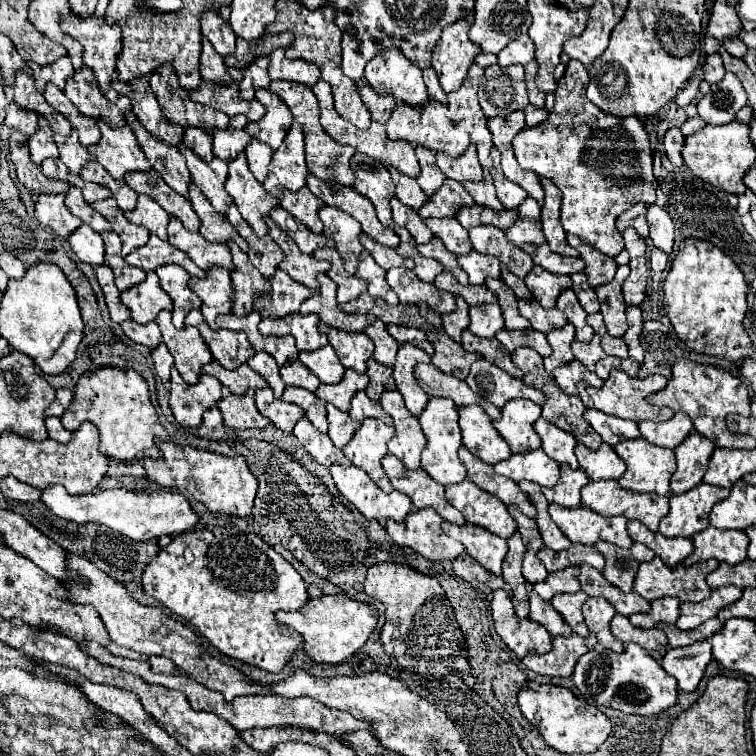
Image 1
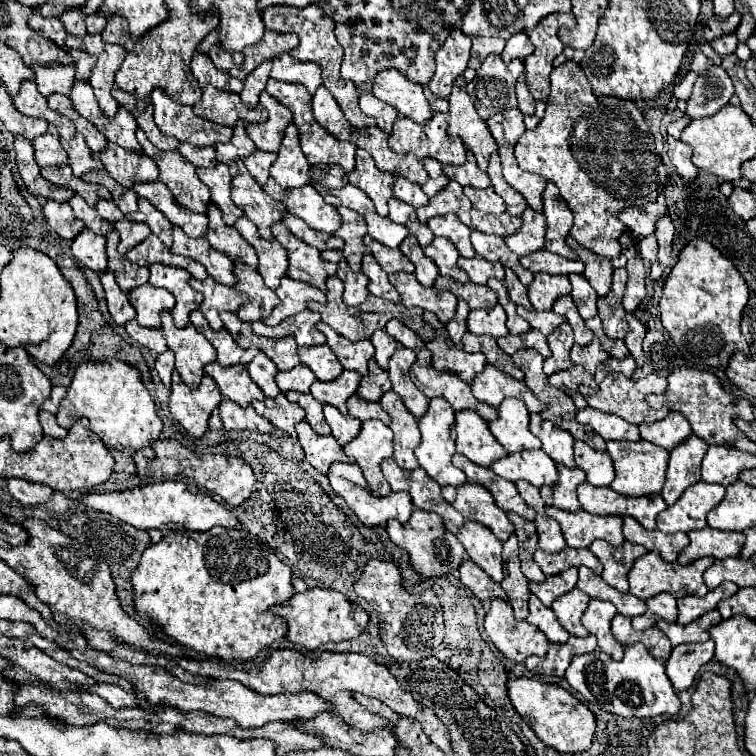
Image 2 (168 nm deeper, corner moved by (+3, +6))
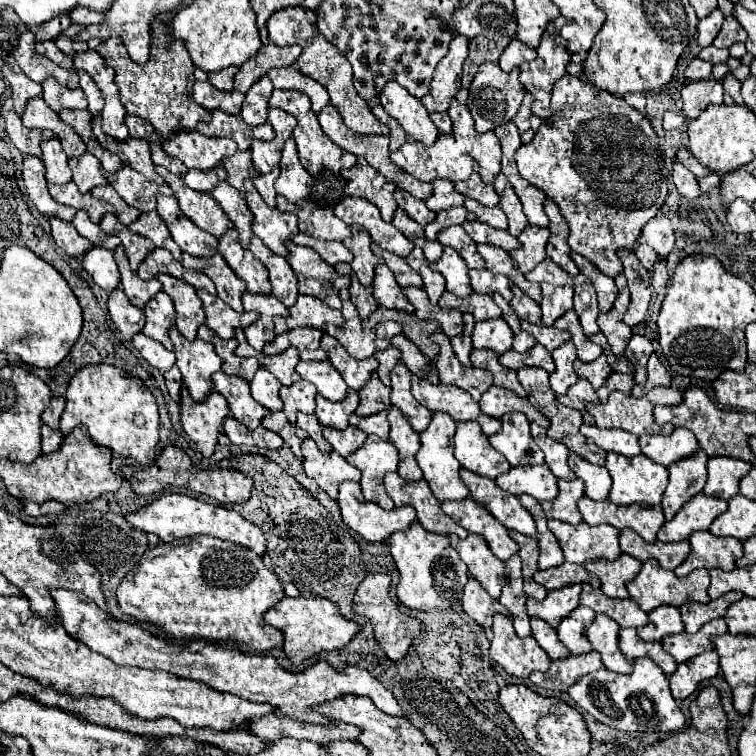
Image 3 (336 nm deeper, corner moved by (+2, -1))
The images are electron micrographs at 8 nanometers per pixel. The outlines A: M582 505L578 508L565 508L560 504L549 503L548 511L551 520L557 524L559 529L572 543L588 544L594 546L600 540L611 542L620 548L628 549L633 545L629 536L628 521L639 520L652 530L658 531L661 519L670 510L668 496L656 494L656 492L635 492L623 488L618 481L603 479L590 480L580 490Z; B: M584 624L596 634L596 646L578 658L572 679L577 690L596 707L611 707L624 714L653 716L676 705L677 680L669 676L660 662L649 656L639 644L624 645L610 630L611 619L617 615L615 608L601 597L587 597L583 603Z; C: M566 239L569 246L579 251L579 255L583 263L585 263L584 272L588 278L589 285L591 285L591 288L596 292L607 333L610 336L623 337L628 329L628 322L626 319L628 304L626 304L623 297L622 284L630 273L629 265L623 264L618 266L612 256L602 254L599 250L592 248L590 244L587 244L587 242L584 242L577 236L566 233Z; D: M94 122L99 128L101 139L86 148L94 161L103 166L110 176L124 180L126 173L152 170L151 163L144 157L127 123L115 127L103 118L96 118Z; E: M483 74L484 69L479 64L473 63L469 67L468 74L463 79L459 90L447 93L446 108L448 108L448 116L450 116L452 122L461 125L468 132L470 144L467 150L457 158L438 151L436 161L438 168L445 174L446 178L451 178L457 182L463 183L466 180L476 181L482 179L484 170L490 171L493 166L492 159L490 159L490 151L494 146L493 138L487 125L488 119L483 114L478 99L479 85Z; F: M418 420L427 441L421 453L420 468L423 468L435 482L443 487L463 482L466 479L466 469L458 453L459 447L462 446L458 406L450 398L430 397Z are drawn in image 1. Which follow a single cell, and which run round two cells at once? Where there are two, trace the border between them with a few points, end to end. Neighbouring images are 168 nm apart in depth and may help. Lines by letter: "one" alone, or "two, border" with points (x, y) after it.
A: two, border (582, 505), (584, 504), (603, 515), (622, 515), (628, 520)
B: two, border (597, 643), (618, 652), (625, 645)
C: two, border (618, 266), (614, 275), (608, 281), (601, 283), (594, 289)
D: one
E: two, border (470, 143), (474, 145), (478, 163), (484, 169)
F: one

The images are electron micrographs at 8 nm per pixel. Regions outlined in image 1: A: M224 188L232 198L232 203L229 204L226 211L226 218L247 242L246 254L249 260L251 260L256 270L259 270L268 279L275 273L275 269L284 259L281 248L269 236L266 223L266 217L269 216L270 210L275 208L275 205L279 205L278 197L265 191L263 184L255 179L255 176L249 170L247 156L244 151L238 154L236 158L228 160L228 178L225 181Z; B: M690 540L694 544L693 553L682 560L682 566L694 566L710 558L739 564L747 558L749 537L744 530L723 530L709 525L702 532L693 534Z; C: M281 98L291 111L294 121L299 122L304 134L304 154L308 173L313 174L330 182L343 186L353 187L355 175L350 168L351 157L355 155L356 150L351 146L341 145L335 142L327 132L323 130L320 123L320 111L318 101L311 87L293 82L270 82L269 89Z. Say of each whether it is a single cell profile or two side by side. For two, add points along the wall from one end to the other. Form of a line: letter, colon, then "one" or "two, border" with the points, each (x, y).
A: two, border (232, 203), (236, 205), (240, 215), (258, 235), (262, 236), (268, 233)
B: one
C: one

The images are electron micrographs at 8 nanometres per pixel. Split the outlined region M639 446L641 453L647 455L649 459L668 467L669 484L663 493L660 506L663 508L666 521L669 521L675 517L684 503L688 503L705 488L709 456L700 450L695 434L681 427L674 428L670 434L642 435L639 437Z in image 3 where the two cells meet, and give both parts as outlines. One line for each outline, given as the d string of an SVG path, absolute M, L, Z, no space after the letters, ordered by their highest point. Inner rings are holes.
M681 427L674 428L670 434L642 435L639 446L641 453L665 467L700 449L695 434Z
M697 449L694 455L668 466L669 484L660 504L666 521L673 519L684 503L703 491L707 482L708 459L705 451Z

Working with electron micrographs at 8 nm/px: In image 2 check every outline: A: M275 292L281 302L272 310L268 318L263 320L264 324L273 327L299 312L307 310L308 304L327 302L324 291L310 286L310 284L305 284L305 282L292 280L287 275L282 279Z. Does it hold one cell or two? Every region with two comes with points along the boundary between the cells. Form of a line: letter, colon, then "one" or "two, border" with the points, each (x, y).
A: one

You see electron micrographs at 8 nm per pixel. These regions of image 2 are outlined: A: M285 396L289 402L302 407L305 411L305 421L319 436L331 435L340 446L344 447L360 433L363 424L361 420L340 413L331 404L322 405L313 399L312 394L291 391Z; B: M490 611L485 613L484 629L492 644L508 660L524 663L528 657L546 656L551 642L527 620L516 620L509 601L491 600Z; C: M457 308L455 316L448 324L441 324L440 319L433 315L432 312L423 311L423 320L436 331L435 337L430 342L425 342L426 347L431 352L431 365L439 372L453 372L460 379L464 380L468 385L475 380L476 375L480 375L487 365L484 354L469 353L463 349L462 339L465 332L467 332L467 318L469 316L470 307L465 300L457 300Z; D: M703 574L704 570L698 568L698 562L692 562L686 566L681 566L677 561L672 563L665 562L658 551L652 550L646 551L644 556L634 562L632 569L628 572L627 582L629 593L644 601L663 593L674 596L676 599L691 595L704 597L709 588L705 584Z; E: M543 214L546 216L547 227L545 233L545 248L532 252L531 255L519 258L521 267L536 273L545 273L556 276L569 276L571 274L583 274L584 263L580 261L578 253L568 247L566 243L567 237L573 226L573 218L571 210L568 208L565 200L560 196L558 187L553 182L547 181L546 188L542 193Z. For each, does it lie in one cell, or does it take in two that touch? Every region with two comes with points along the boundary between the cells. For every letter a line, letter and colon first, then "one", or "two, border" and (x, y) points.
A: two, border (323, 405), (323, 418), (330, 428), (331, 434)
B: one
C: two, border (445, 325), (448, 337), (462, 349)
D: one
E: two, border (544, 249), (567, 259), (578, 259)

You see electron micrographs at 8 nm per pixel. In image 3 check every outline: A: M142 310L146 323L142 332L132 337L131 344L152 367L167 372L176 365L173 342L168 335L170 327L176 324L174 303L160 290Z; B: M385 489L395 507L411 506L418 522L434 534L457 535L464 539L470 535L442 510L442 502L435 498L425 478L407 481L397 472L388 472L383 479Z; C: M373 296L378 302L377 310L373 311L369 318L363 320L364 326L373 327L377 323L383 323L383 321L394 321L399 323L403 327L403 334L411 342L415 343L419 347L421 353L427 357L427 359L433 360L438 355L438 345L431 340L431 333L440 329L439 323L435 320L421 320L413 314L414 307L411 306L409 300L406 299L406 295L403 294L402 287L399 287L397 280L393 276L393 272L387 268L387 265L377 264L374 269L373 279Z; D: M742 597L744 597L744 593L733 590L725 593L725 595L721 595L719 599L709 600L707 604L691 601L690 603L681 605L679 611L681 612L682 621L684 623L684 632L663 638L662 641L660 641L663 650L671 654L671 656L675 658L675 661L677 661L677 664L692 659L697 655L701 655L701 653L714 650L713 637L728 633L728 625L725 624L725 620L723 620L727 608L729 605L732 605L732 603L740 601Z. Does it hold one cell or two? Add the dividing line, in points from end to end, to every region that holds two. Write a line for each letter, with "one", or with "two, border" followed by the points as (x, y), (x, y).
A: two, border (142, 332), (158, 340), (171, 350)
B: one
C: two, border (378, 306), (397, 308), (412, 313)
D: two, border (722, 618), (718, 617), (709, 620), (695, 632), (684, 632)

